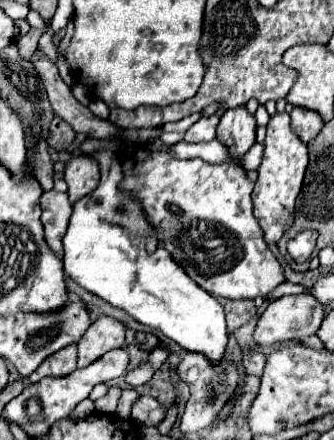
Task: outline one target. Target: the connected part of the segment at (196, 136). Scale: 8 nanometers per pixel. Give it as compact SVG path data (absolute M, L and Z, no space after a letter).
M219 114L213 116L203 116L199 122L195 122L187 132L185 140L187 142L203 142L203 140L213 140L215 138L215 128L219 124Z

